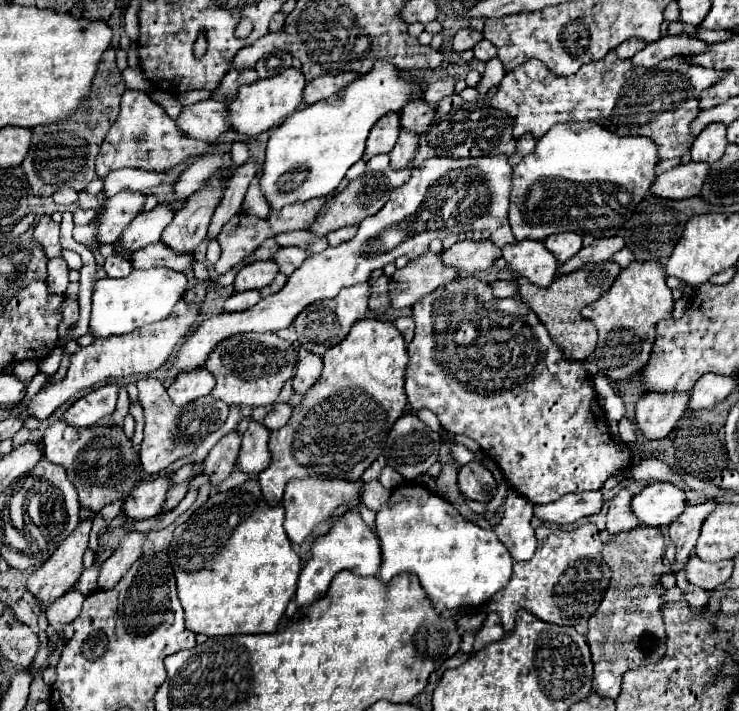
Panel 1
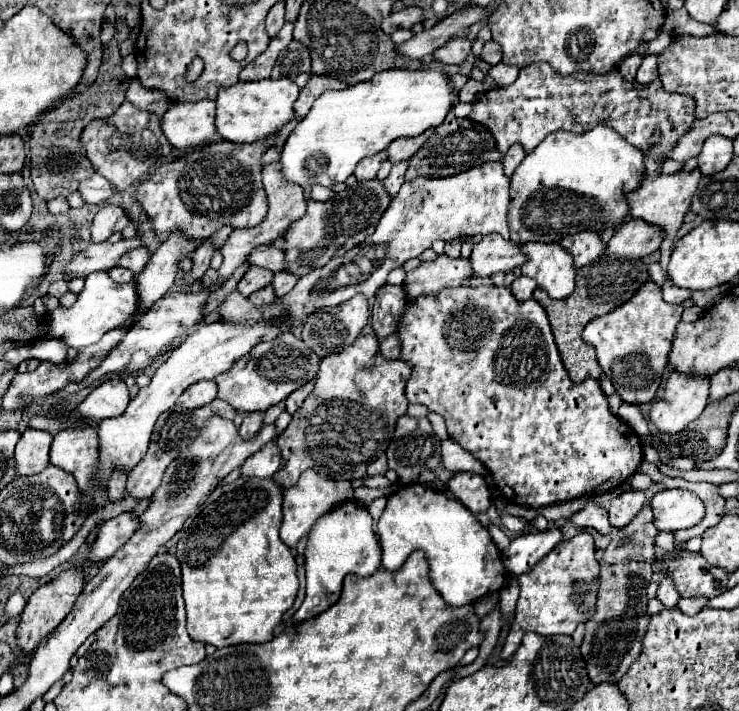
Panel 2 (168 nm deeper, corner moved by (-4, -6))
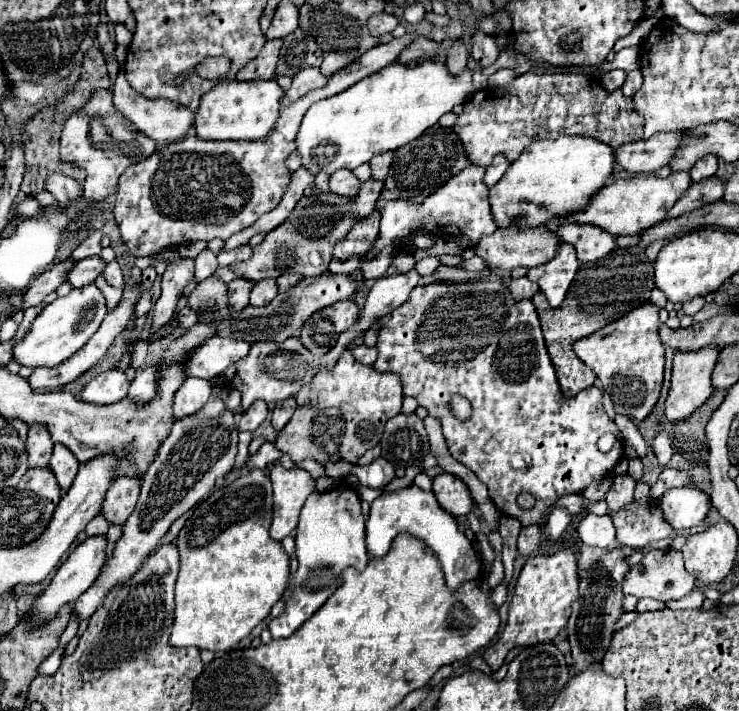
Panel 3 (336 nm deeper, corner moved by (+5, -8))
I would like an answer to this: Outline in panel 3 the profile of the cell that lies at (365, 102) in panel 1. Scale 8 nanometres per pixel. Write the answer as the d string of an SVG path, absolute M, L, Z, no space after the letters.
M424 60L414 66L390 64L344 92L314 102L300 124L296 152L302 166L314 176L320 172L332 176L340 168L354 170L360 164L370 162L372 178L386 180L394 156L394 152L388 150L412 142L426 128L434 126L442 114L450 112L456 104L464 104L472 92L470 70L452 76L438 60Z

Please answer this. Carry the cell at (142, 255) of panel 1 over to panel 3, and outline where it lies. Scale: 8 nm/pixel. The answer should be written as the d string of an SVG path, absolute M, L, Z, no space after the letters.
M90 256L90 258L84 258L76 264L76 268L72 270L72 276L68 278L68 282L74 288L80 288L80 286L92 284L104 270L106 270L106 262L100 256Z

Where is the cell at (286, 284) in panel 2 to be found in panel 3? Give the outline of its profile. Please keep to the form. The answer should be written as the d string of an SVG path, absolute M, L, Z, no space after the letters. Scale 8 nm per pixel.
M288 272L284 276L278 276L276 278L276 284L278 284L278 292L286 292L288 288L292 288L294 284L298 284L302 280L302 276L296 276L294 272Z

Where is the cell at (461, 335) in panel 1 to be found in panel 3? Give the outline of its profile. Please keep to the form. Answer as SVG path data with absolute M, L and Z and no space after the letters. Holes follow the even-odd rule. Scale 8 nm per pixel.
M480 280L480 282L430 282L430 284L416 286L410 292L410 298L402 306L398 306L390 314L390 318L384 322L384 326L380 328L376 346L378 346L378 360L376 360L374 368L378 372L384 372L384 370L396 372L402 378L404 396L416 398L418 400L418 406L424 406L430 416L434 416L438 420L444 420L442 422L442 434L446 438L446 444L448 444L450 454L458 462L462 462L464 466L468 466L488 486L490 498L492 498L494 506L498 508L498 512L518 518L522 522L522 526L540 524L540 516L542 516L542 512L544 512L546 506L554 504L564 494L582 494L590 484L604 480L614 470L614 466L622 460L624 446L622 446L622 440L620 440L620 430L616 428L614 420L606 416L606 412L602 408L602 390L596 388L596 386L590 386L590 388L584 388L582 392L578 392L574 398L566 398L562 394L560 384L556 380L556 372L554 372L552 360L550 360L550 356L546 352L546 346L544 346L544 338L542 338L542 330L540 330L540 320L538 320L538 314L536 314L534 304L530 300L514 300L512 294L510 294L510 290L508 290L508 286L502 284L502 282L498 282L498 280ZM452 394L462 394L462 396L466 396L470 400L470 404L472 404L472 418L470 420L460 422L460 420L456 420L448 412L448 402L450 402ZM606 432L616 434L616 442L614 442L614 448L610 452L600 452L598 450L598 440ZM522 492L532 494L534 500L536 500L536 504L530 510L526 510L526 508L522 508L518 504L518 496Z

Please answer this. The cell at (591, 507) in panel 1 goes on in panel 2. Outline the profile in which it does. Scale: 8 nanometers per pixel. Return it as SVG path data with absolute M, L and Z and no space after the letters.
M587 504L585 510L577 512L573 518L571 518L573 524L577 526L585 526L585 528L593 528L597 530L599 534L609 534L613 530L613 526L609 524L609 518L607 518L607 510L597 506L597 504Z

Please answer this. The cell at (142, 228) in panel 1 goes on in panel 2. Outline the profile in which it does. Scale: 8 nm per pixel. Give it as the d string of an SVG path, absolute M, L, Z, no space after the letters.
M139 238L131 240L119 240L117 244L111 242L101 242L101 244L89 244L83 252L75 254L71 262L65 266L65 278L87 278L91 272L97 270L109 270L115 266L117 258L121 258L125 252L141 246Z

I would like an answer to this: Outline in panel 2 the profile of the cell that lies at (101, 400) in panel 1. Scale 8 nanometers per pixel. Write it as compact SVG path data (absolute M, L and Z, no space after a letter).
M109 378L107 382L99 384L79 406L77 412L85 418L91 418L95 422L113 418L125 410L129 404L129 390L123 382L123 378Z

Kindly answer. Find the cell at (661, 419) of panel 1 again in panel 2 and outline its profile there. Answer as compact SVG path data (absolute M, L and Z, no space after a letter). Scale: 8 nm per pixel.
M671 372L665 396L653 402L651 422L665 434L681 432L693 422L709 404L709 376L695 376L685 372Z

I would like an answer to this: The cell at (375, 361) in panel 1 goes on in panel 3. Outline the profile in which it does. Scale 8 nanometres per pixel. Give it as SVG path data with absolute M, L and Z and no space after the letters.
M348 346L330 370L322 368L314 374L312 382L302 388L296 400L298 408L278 432L274 446L288 454L292 462L314 458L320 464L338 460L356 464L366 450L380 444L386 420L400 414L402 384L394 372L378 372L374 366L358 362Z

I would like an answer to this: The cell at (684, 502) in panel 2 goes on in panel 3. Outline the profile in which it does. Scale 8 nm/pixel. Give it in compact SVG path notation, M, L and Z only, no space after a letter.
M674 488L668 490L658 500L664 520L672 524L672 528L692 528L698 526L710 512L708 508L708 494L696 488Z

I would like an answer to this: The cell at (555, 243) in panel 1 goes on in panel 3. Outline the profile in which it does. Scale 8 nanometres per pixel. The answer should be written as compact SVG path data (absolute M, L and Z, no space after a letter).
M562 224L556 236L576 248L580 262L594 262L616 248L614 236L592 224Z

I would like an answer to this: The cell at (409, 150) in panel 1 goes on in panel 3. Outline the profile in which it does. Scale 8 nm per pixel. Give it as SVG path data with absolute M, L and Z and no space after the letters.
M366 180L362 184L360 192L356 194L356 218L368 216L376 208L376 202L378 202L382 190L384 190L382 180Z

